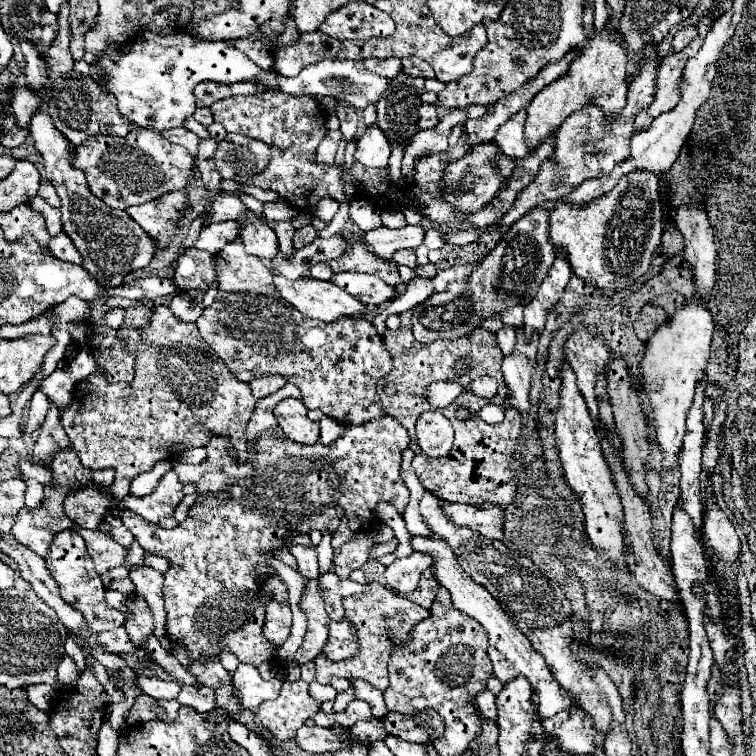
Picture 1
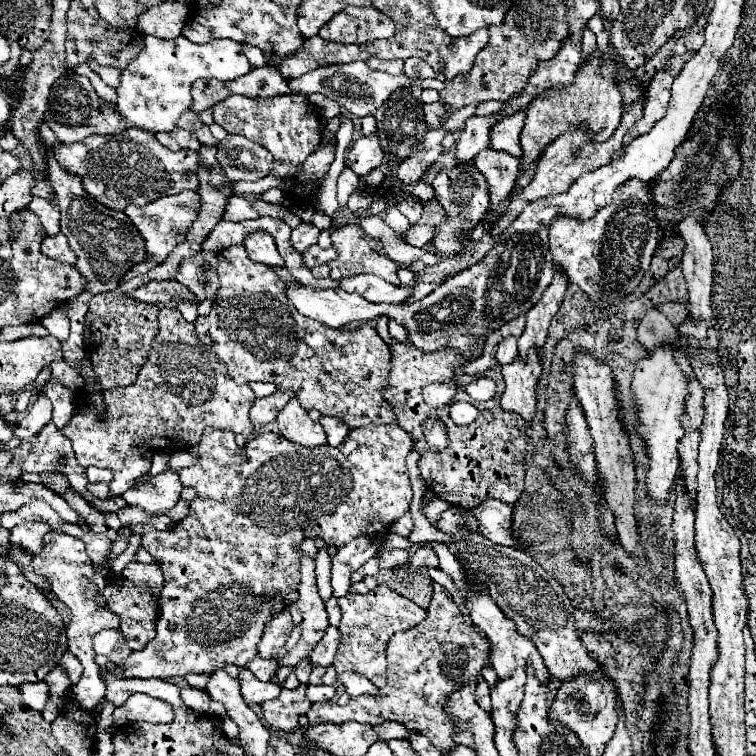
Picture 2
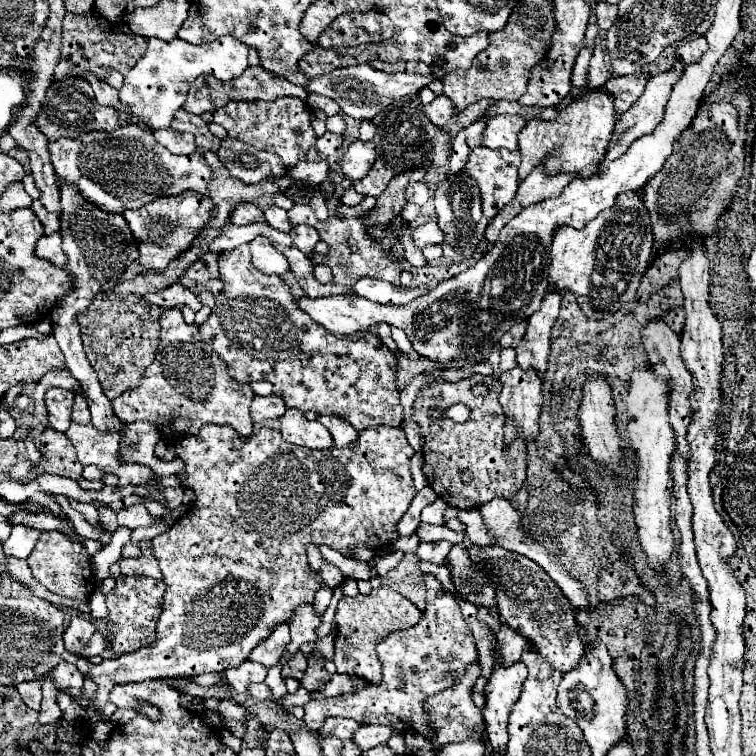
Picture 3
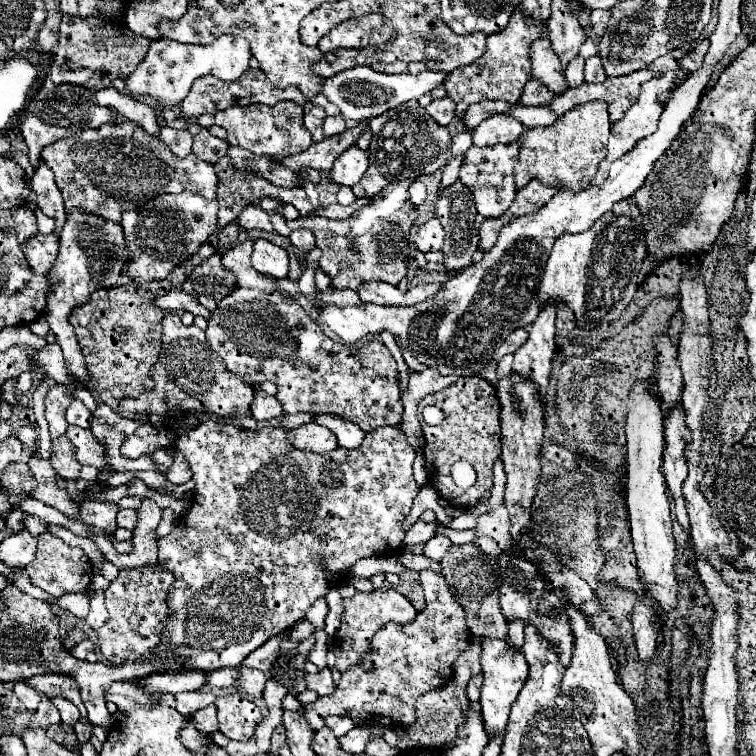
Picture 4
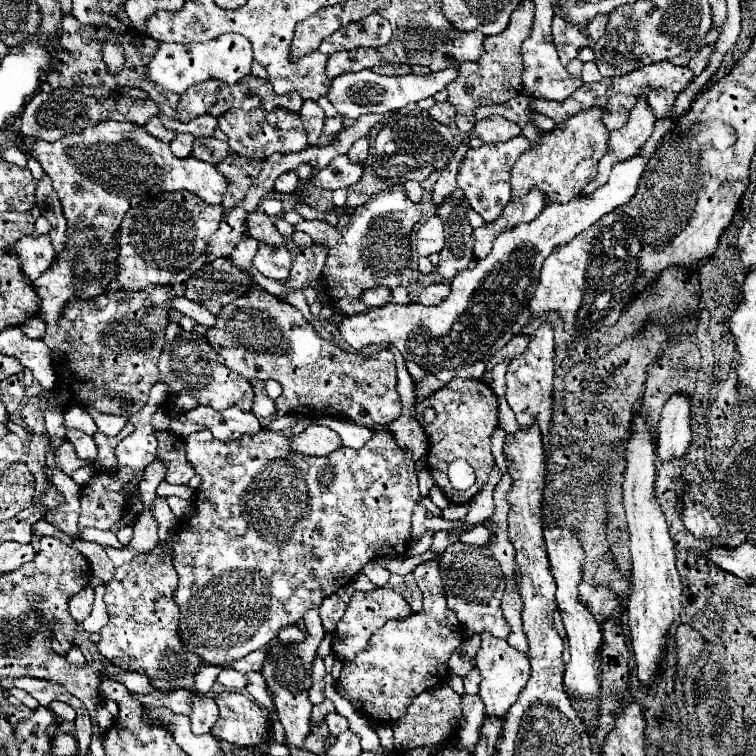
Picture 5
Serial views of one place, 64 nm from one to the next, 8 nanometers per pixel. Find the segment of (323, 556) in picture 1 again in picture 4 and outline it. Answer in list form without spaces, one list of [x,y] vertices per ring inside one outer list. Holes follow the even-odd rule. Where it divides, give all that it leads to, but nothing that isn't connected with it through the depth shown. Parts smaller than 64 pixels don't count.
[[[318,598],[318,600],[312,604],[312,608],[308,610],[306,618],[308,618],[316,628],[324,628],[324,618],[326,618],[326,614],[328,614],[328,602],[326,602],[326,598]]]

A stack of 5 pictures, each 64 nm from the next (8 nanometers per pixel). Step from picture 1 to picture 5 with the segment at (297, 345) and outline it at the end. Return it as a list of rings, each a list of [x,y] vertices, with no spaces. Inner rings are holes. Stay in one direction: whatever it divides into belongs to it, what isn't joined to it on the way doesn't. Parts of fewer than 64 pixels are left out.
[[[244,236],[244,240],[240,240],[240,244],[234,248],[232,256],[228,256],[238,268],[242,268],[244,272],[250,274],[250,266],[252,266],[252,258],[256,254],[258,242],[252,236]],[[252,284],[244,296],[222,306],[216,324],[206,332],[206,340],[224,358],[224,364],[246,380],[276,380],[282,386],[282,396],[276,400],[280,414],[302,414],[310,418],[332,416],[352,420],[368,430],[388,426],[400,416],[402,402],[396,392],[396,364],[390,350],[380,348],[372,356],[364,356],[362,352],[338,348],[330,340],[324,340],[296,306],[268,294],[260,284]]]

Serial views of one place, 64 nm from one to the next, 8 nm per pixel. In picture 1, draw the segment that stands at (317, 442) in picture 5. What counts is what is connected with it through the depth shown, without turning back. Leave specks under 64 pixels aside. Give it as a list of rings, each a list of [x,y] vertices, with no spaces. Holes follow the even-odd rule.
[[[284,398],[276,404],[274,416],[282,428],[282,432],[300,444],[316,444],[320,436],[318,422],[308,420],[308,408],[296,398]]]

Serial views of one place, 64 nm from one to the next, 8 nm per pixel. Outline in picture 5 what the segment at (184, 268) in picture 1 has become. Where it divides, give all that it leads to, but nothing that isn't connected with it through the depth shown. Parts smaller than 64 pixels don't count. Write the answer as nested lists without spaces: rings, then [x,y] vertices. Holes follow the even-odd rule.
[[[216,258],[190,276],[184,294],[208,308],[212,314],[218,314],[224,304],[242,296],[250,284],[250,276],[234,264],[228,264],[228,258]]]

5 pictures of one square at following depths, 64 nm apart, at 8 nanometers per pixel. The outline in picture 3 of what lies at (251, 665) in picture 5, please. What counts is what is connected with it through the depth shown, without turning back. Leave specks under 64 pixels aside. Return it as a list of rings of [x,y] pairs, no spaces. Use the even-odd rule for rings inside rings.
[[[288,622],[284,624],[278,624],[272,634],[262,640],[254,650],[252,650],[252,656],[250,660],[256,660],[256,662],[262,662],[264,666],[274,666],[282,652],[286,650],[286,646],[290,644],[290,628],[288,628]]]

